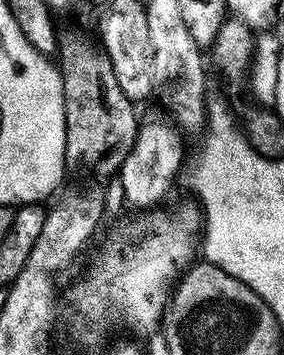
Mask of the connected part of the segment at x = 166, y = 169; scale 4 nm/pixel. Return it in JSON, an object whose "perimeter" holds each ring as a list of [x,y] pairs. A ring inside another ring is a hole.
{"perimeter":[[[152,119],[137,128],[135,145],[123,161],[118,178],[127,201],[136,209],[153,208],[172,185],[172,179],[179,171],[184,159],[180,145],[179,130],[175,124]]]}

